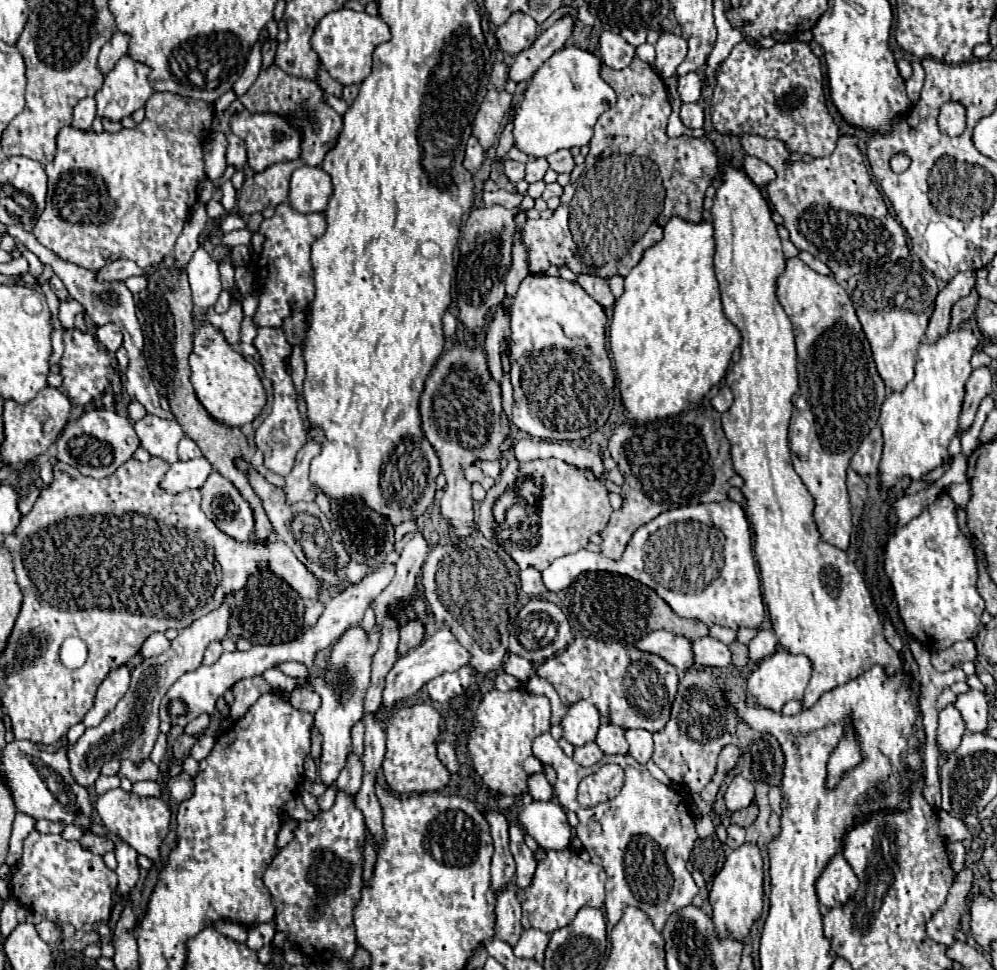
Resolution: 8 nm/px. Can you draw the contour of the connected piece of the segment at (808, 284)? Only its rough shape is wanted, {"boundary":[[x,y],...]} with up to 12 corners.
{"boundary":[[787,259],[793,323],[815,415],[793,467],[821,537],[847,549],[847,467],[877,425],[885,383],[833,277]]}

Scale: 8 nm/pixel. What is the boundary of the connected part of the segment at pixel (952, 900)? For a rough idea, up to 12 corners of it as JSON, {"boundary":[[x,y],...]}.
{"boundary":[[963,869],[943,907],[927,923],[927,935],[941,945],[955,941],[965,901],[973,887]]}

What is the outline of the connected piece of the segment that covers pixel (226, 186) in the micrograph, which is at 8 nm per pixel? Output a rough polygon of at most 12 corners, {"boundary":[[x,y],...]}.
{"boundary":[[231,181],[223,183],[223,207],[231,211],[237,203],[237,193]]}

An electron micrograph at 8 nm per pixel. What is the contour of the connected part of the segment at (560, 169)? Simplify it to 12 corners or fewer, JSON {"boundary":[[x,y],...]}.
{"boundary":[[567,149],[547,157],[555,173],[571,173],[575,163]]}

